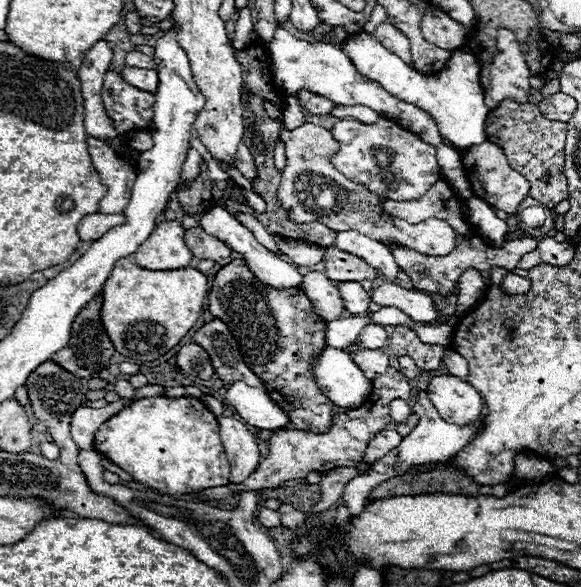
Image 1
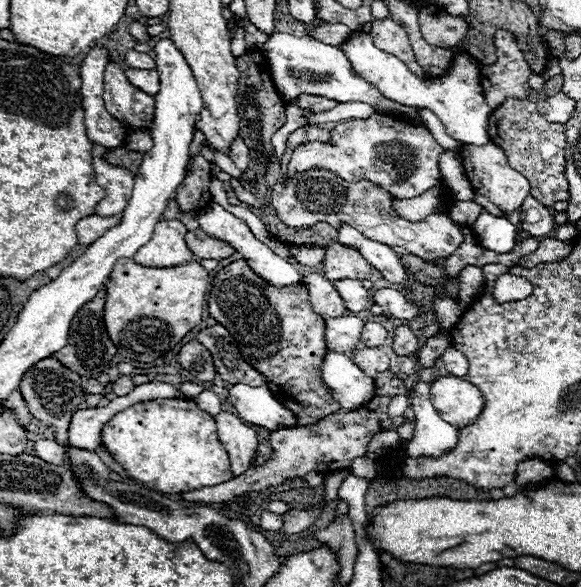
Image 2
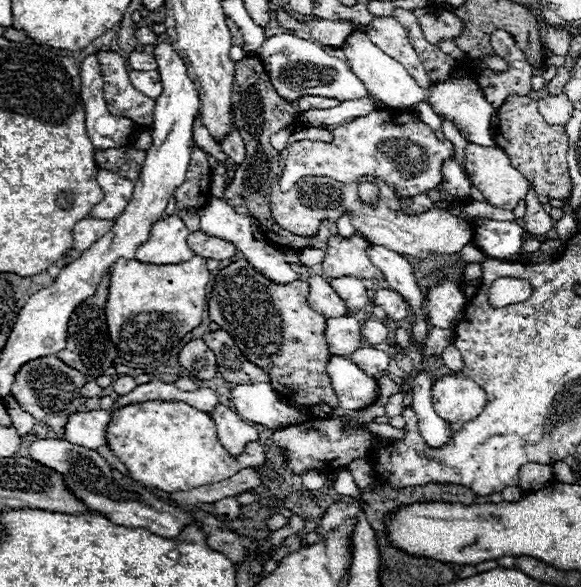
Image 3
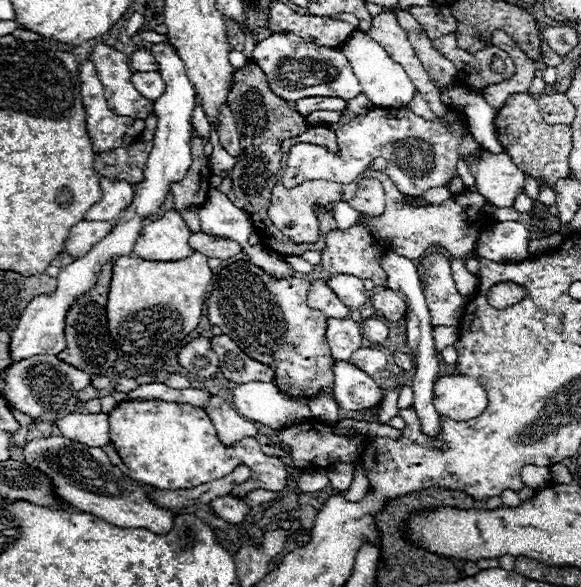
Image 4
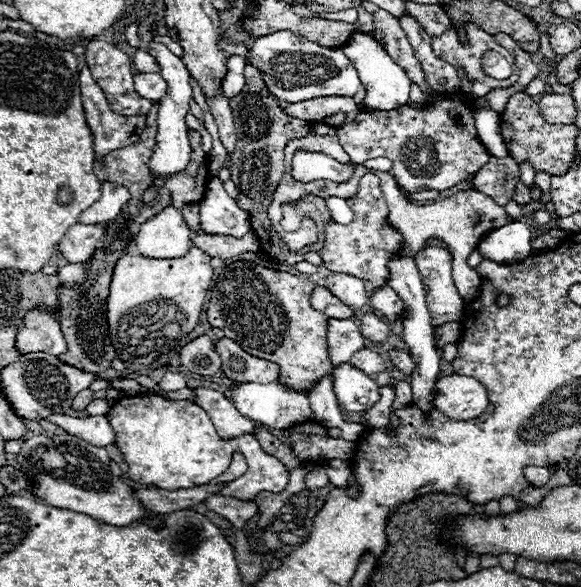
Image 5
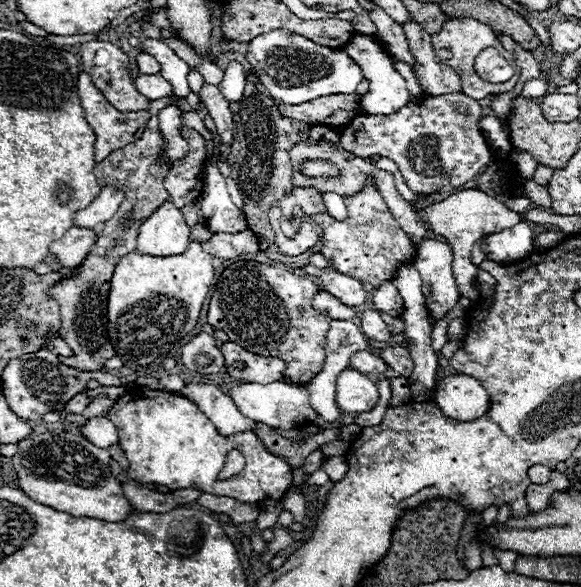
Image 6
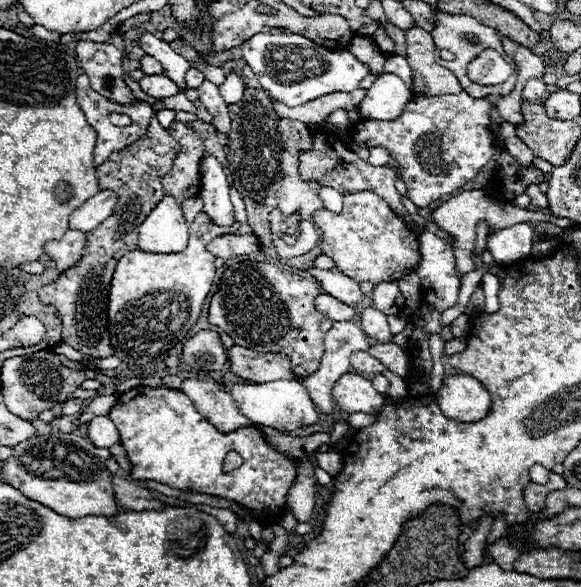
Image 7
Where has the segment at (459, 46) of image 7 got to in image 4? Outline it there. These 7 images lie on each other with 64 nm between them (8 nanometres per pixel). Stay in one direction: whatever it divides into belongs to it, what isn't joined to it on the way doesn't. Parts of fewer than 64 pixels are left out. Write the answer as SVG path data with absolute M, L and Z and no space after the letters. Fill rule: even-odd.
M446 34L432 42L436 50L440 50L446 58L450 58L458 70L458 80L472 86L474 90L482 92L488 82L500 82L504 78L510 78L514 74L514 63L508 53L498 50L496 46L488 46L486 50L480 50L476 54L468 54L466 50L456 46L454 34ZM492 56L498 56L506 64L506 72L498 74L492 70Z

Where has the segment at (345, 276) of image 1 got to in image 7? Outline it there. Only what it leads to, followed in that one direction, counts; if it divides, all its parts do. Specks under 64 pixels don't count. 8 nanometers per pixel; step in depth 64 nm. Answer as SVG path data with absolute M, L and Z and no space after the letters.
M364 190L344 196L344 210L332 214L322 208L312 214L312 222L322 230L322 254L336 262L342 274L350 274L356 282L368 280L374 286L386 280L398 280L406 270L412 270L420 260L418 236L404 226L390 206L374 192Z

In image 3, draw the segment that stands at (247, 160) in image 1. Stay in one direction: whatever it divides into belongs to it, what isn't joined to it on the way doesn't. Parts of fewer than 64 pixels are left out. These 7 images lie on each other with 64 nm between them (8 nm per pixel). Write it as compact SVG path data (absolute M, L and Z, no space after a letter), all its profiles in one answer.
M236 128L222 142L222 150L234 160L236 166L240 166L244 162L244 158L246 158L246 146L244 146L244 142L242 142L242 138L240 138L240 134L238 134Z

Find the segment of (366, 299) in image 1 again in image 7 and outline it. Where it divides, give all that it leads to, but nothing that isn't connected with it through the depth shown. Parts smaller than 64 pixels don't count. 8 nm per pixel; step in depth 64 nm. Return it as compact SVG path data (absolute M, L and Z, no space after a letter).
M310 268L308 270L322 286L322 290L326 294L334 294L334 298L338 298L340 302L346 302L350 306L362 302L364 292L360 290L358 282L352 280L350 276L342 274L340 270L320 270L320 268Z

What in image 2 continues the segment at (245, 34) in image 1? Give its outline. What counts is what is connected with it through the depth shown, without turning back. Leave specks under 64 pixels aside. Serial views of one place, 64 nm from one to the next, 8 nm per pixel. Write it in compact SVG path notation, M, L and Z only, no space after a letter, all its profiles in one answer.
M238 24L236 26L238 30L234 32L234 38L232 38L232 54L238 56L238 54L244 54L246 52L246 40L244 40L244 26Z

